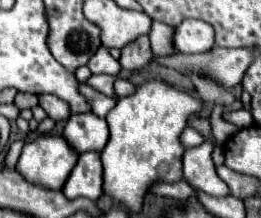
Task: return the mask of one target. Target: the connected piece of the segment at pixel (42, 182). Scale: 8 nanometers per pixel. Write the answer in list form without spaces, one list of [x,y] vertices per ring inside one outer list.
[[[40,135],[24,145],[16,169],[42,189],[62,189],[76,161],[78,155],[60,135]]]

